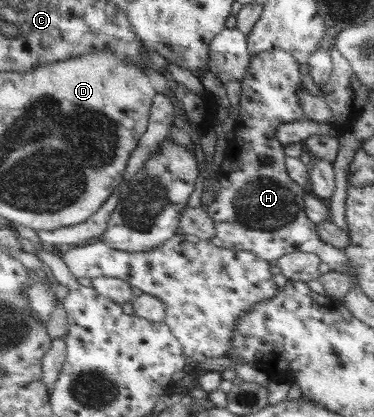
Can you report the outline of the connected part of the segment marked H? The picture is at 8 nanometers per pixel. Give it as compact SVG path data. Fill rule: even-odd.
M283 49L252 54L249 71L240 82L240 111L233 130L234 136L228 144L224 157L218 161L217 165L220 181L219 194L208 205L209 215L213 218L215 231L217 231L210 242L225 249L253 252L257 254L257 257L265 258L265 261L269 262L278 261L283 255L296 251L316 253L331 271L344 272L357 277L353 271L351 258L344 250L326 242L318 232L318 224L308 218L305 207L307 187L299 185L288 175L286 165L288 155L278 137L278 129L285 123L308 119L297 96L297 89L302 79L299 64L291 53Z

